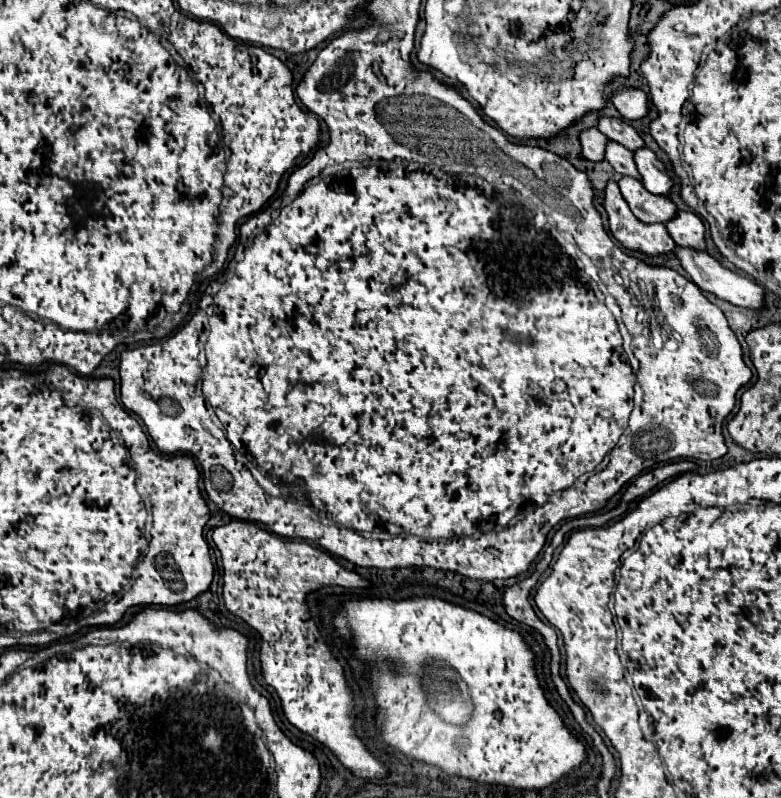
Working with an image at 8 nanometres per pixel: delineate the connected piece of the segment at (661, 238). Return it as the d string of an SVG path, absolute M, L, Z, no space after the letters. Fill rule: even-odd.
M608 182L604 190L604 208L610 222L610 232L630 250L640 250L650 256L674 250L674 240L668 236L664 224L644 224L632 216L626 200L620 196L618 184Z

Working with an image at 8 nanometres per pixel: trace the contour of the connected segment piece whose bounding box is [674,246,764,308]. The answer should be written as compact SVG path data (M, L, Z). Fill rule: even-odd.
M676 246L674 256L682 262L682 268L702 290L742 308L762 308L764 290L754 280L726 270L718 260L702 250Z

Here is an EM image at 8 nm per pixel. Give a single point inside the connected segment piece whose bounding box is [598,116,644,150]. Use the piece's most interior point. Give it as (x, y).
(615, 129)

